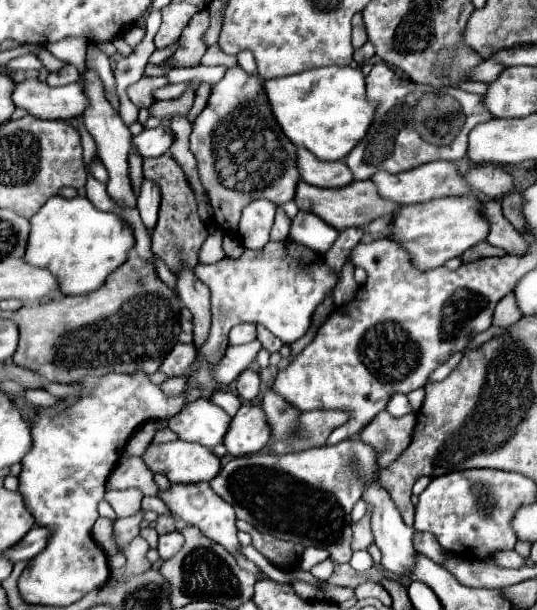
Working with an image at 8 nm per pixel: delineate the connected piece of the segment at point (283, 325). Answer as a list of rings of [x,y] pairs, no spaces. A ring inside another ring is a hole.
[[[291,238],[267,242],[259,250],[245,248],[243,256],[237,260],[223,258],[217,264],[197,264],[193,272],[211,290],[211,334],[197,352],[199,356],[209,358],[211,366],[221,360],[229,330],[243,322],[263,324],[285,344],[301,338],[311,326],[315,308],[323,304],[325,296],[335,290],[341,278],[339,272],[323,264],[323,256],[303,248],[301,244],[295,244]]]

